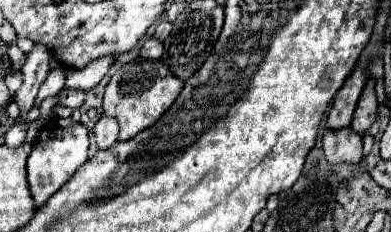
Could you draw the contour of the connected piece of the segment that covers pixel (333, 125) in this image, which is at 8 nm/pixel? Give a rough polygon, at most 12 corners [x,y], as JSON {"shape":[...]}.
{"shape":[[356,69],[338,91],[328,129],[348,127],[368,81]]}

